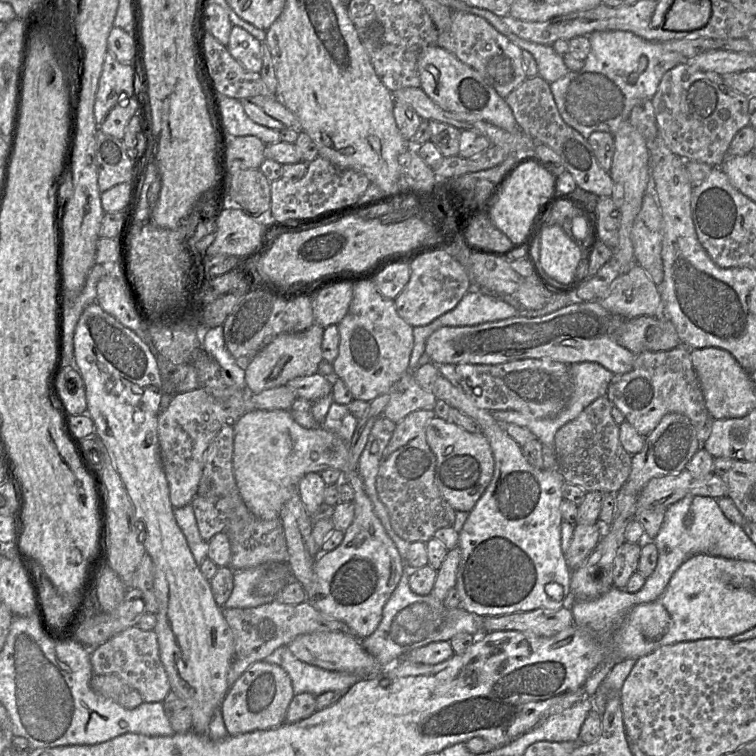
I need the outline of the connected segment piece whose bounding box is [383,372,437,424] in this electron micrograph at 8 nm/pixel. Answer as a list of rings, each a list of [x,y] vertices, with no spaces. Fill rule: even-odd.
[[[407,372],[390,391],[390,401],[383,416],[397,424],[414,411],[434,411],[436,401],[435,395],[424,391],[415,381],[412,372]]]

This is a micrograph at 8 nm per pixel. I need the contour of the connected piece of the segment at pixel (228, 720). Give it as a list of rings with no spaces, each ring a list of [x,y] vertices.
[[[265,661],[253,663],[234,682],[221,703],[220,710],[228,734],[239,735],[280,726],[285,723],[294,695],[291,679],[282,667]]]

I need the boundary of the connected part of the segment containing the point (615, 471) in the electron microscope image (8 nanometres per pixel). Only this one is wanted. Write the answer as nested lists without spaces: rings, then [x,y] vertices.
[[[602,396],[588,405],[575,419],[564,424],[555,434],[554,450],[558,470],[565,482],[579,486],[585,492],[599,491],[615,495],[627,482],[631,472],[632,455],[622,446],[619,439],[619,425],[611,415],[612,403]]]

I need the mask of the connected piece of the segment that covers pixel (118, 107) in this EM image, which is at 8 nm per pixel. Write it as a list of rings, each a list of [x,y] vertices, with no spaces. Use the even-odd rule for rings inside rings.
[[[122,96],[99,125],[99,130],[123,139],[128,122],[135,114],[138,116],[140,111],[141,102],[136,96]]]

